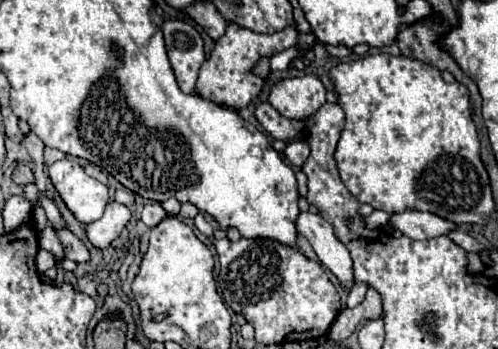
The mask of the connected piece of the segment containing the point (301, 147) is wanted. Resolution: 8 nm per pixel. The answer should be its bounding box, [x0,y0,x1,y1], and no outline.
[284,143,310,167]

